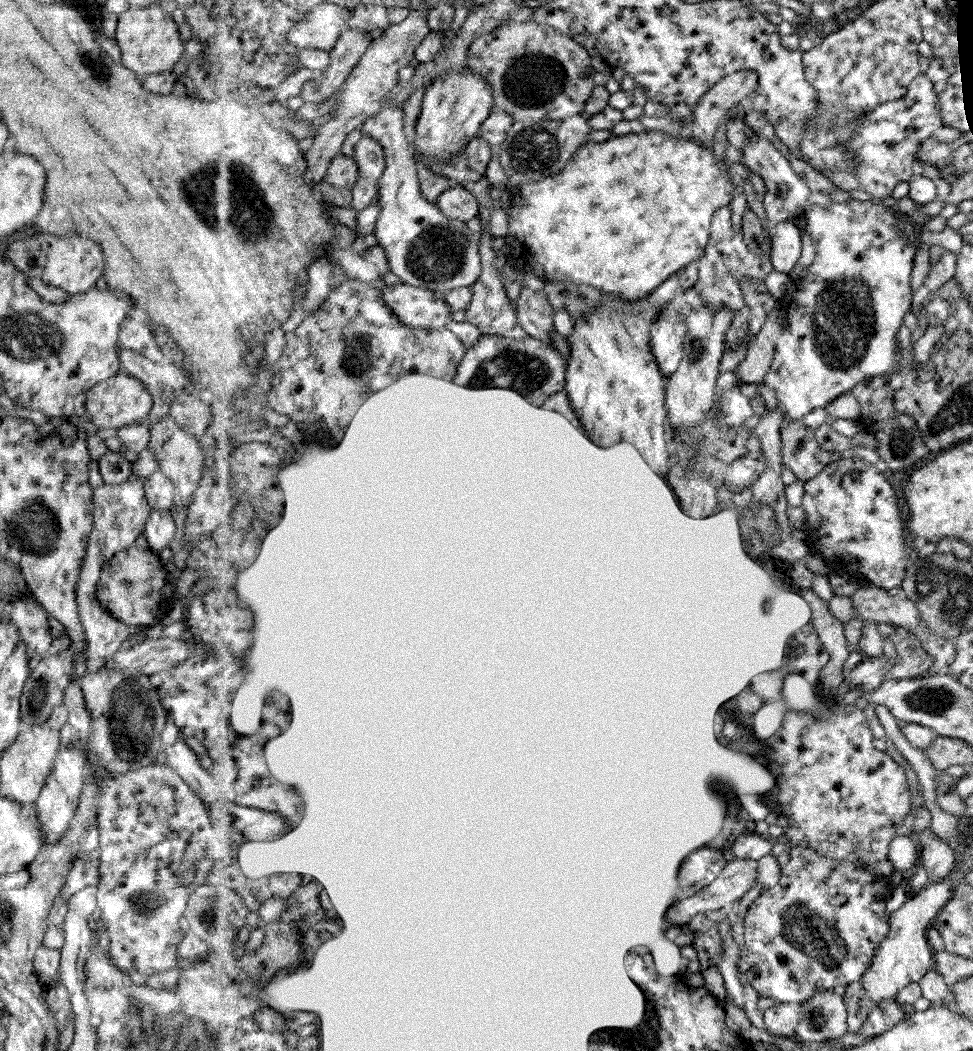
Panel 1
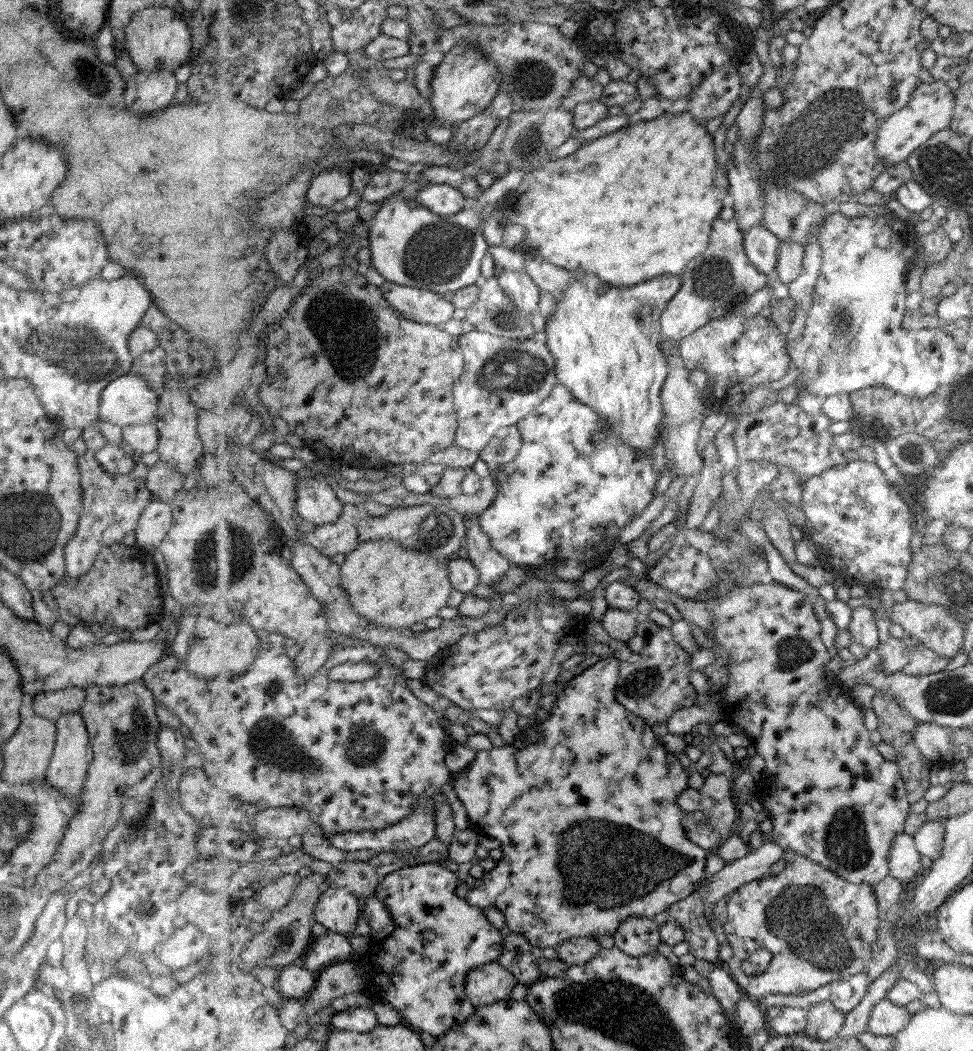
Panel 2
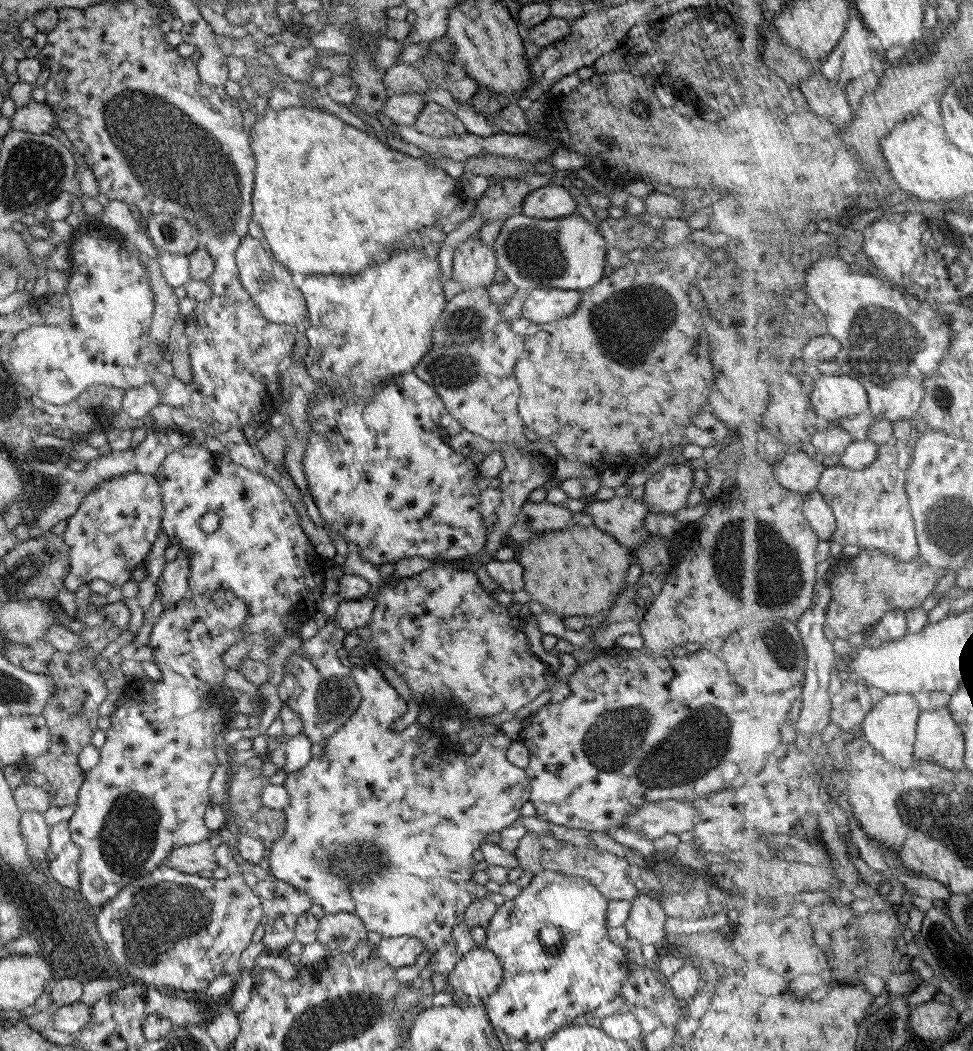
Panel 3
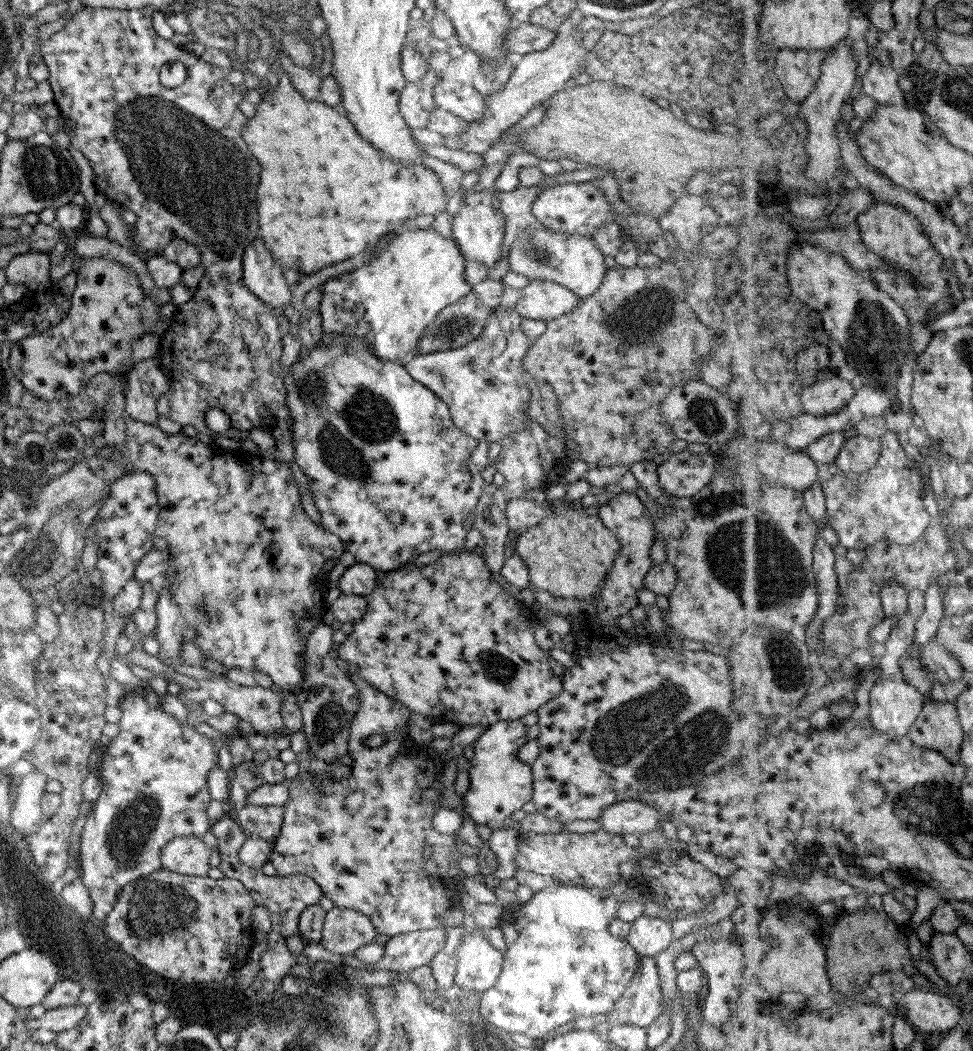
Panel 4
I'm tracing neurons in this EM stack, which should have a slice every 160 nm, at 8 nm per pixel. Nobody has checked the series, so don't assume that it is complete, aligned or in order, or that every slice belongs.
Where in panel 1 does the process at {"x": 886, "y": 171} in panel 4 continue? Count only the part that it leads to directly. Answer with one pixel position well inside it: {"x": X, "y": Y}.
{"x": 6, "y": 195}

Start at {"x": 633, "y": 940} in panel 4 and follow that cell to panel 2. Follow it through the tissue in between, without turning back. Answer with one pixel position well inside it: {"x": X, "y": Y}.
{"x": 338, "y": 910}

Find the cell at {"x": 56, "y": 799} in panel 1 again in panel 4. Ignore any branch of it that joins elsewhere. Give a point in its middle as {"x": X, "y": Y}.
{"x": 895, "y": 704}

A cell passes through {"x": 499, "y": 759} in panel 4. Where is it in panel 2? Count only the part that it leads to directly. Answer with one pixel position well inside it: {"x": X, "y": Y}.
{"x": 588, "y": 816}

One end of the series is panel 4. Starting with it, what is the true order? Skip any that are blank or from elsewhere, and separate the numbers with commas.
4, 3, 2, 1

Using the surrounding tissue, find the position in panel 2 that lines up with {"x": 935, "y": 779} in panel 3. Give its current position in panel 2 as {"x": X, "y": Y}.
{"x": 37, "y": 779}

